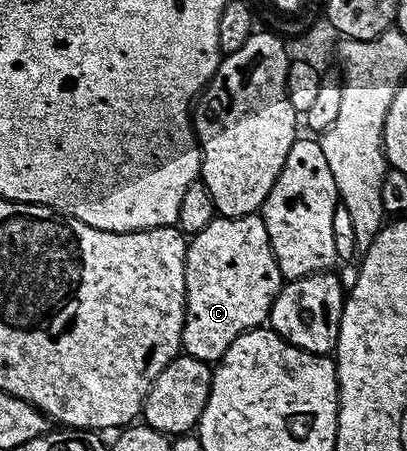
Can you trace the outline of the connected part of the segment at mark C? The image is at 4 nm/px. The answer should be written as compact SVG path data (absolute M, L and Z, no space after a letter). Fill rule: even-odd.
M260 213L238 218L213 218L203 232L188 239L185 247L185 327L181 333L184 353L210 364L216 363L240 334L258 329L268 319L269 309L282 285L279 265L272 254Z

